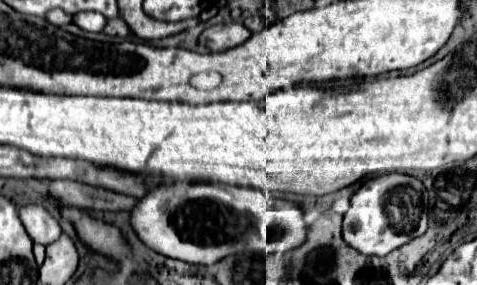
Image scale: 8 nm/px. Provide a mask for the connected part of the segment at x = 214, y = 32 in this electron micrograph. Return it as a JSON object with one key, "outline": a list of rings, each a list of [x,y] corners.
{"outline":[[[242,23],[228,25],[210,25],[200,35],[200,43],[204,43],[210,51],[226,51],[244,43],[252,33]]]}

